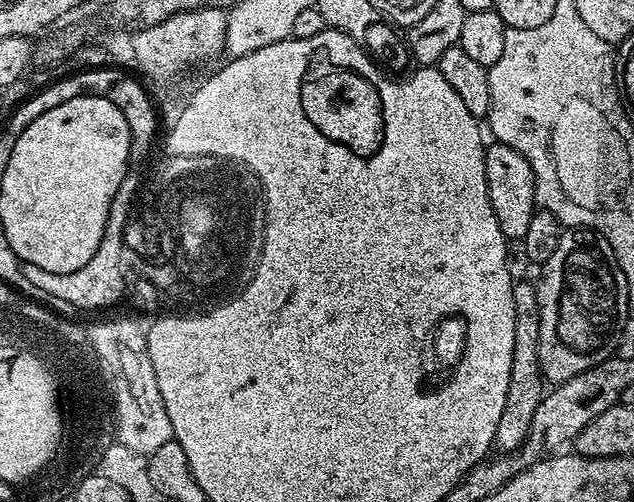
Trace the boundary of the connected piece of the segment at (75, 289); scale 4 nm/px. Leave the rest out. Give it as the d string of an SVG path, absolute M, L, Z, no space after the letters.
M121 181L116 195L113 197L112 207L109 208L108 223L105 225L104 235L101 236L99 247L95 255L77 271L56 273L36 267L35 264L25 264L22 273L32 283L35 292L44 293L47 298L60 298L72 303L75 310L94 311L112 306L124 291L124 271L122 269L122 255L124 253L124 231L128 215L132 207L132 199L137 198L140 185L130 185Z

